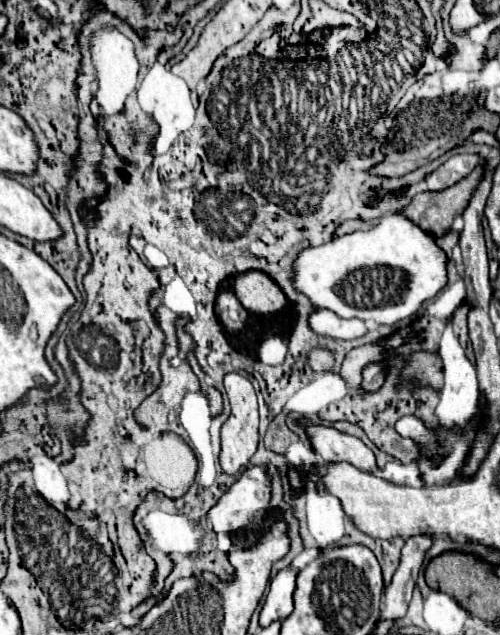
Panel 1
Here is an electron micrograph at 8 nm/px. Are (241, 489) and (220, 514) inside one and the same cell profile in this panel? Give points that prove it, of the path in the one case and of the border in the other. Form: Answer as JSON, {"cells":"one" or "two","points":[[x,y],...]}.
{"cells":"one","points":[[233,502]]}

